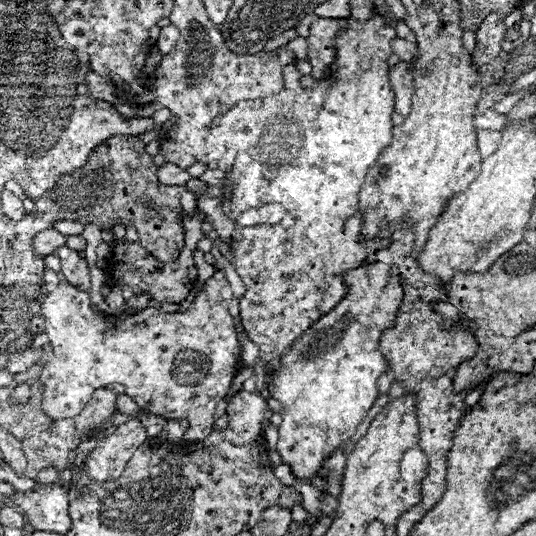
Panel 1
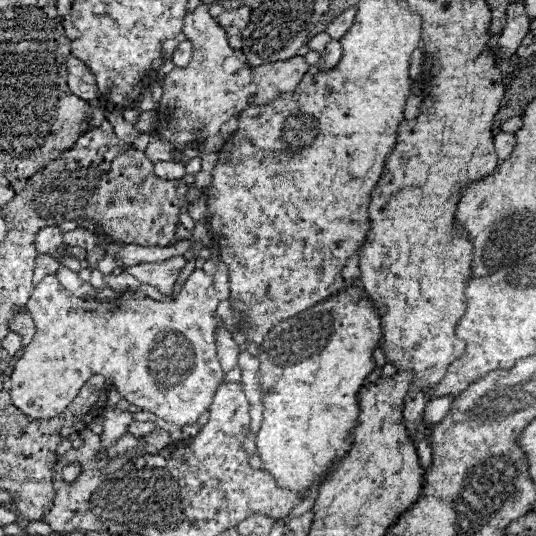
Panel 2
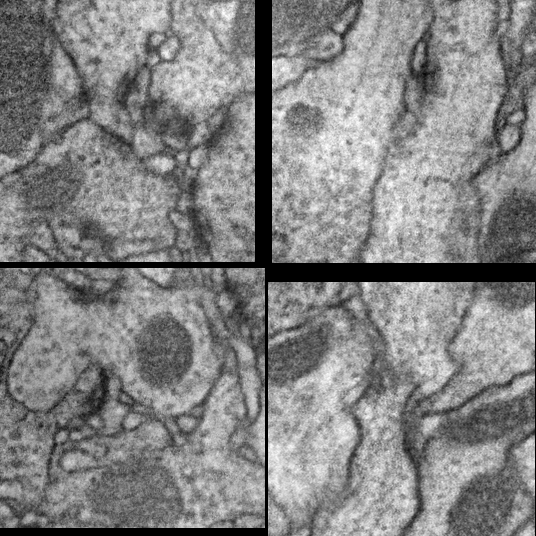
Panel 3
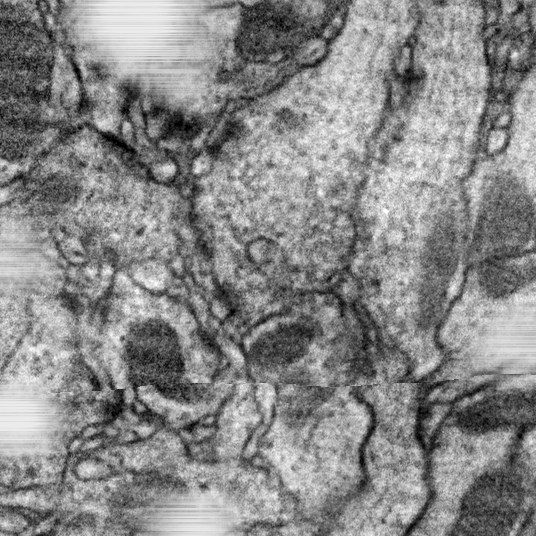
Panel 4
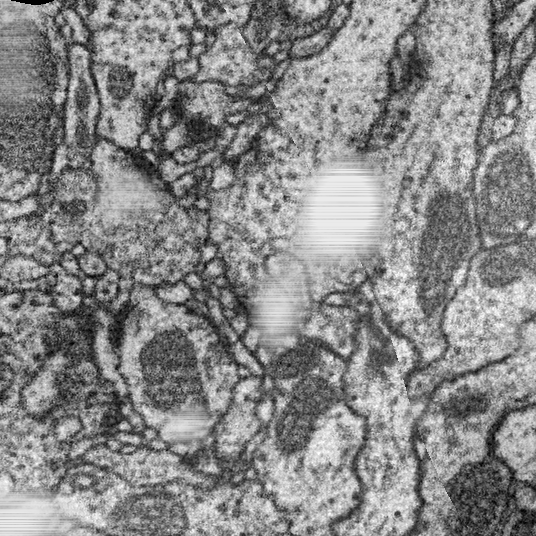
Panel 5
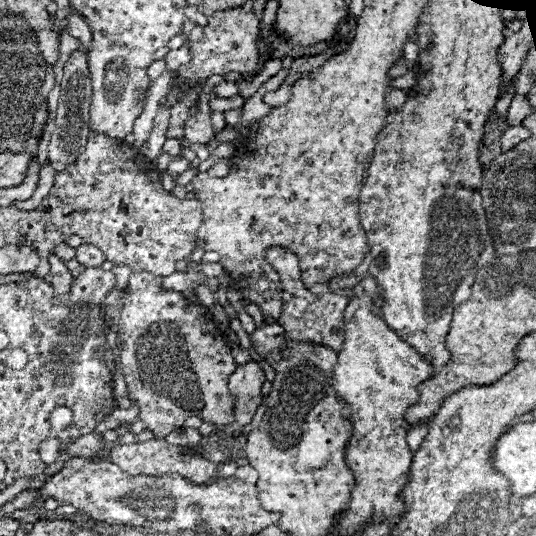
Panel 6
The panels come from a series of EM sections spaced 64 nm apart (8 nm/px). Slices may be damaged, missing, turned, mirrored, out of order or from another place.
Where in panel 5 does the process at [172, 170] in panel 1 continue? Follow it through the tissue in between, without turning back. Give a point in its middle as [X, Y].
[181, 185]

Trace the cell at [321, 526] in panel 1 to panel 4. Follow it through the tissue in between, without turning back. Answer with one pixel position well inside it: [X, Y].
[300, 531]

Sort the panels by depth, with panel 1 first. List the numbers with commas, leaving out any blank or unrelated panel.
1, 2, 3, 4, 5, 6

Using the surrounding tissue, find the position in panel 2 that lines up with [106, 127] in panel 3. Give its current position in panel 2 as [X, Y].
[119, 134]

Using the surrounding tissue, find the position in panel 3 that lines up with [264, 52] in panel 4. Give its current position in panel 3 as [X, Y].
[278, 47]

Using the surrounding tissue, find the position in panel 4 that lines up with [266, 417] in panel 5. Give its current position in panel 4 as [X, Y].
[271, 406]

